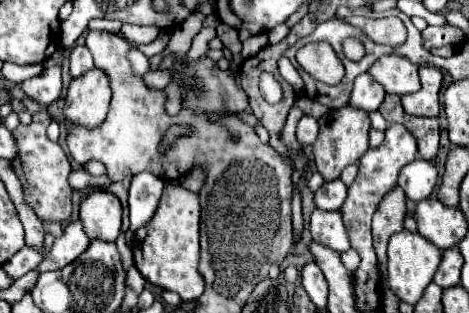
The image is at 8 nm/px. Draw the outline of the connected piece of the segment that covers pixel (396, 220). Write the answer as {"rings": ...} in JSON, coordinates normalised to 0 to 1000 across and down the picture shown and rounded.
{"rings":[[[844,591],[806,655],[797,700],[793,700],[793,751],[797,751],[797,796],[806,815],[810,866],[814,866],[814,917],[823,917],[823,783],[832,751],[861,732],[866,693],[866,623],[853,591]]]}

